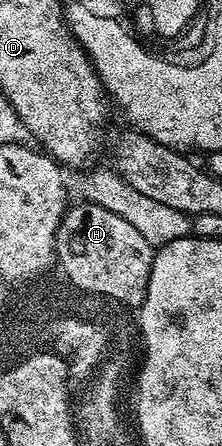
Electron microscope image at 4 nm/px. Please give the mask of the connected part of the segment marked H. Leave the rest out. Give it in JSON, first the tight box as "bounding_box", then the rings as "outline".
{"bounding_box":[56,200,156,301],"outline":[[[88,200],[82,204],[72,204],[63,214],[58,231],[60,250],[56,253],[57,265],[65,275],[74,277],[79,285],[111,293],[111,296],[122,297],[123,301],[144,300],[156,254],[147,238],[150,236],[133,227],[133,223],[121,219],[121,215],[105,211],[105,207]]]}

